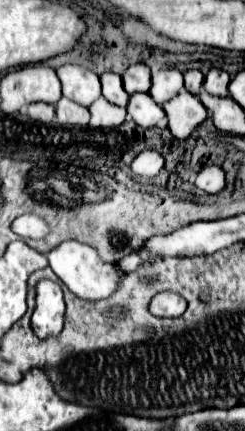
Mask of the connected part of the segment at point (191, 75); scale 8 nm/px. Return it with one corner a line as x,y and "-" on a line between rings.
187,71
185,73
185,89
193,95
199,95
199,89
201,89
201,83
203,83
203,73
201,71

